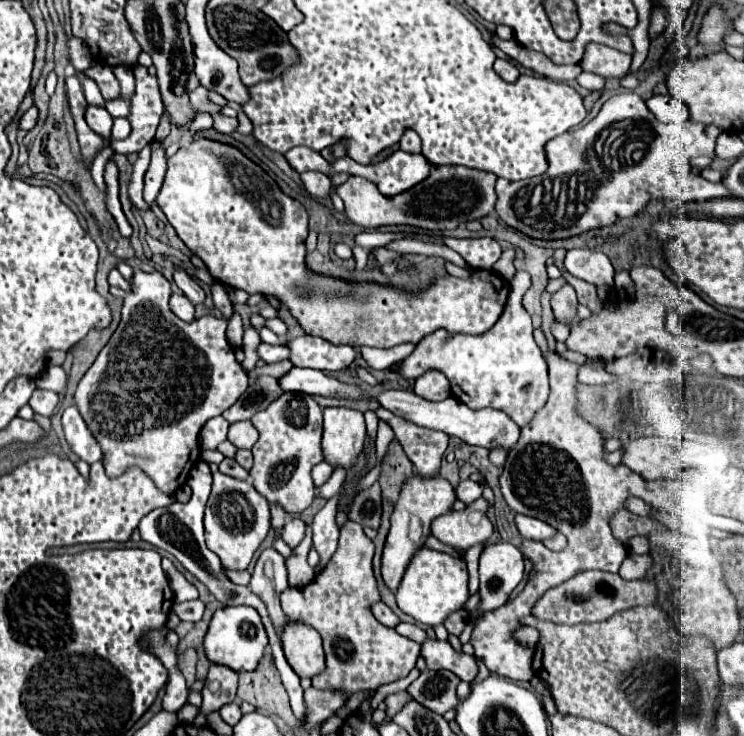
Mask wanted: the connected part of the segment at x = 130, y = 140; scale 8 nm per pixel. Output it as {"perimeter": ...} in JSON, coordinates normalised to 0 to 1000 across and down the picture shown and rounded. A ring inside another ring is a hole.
{"perimeter":[[[184,88],[179,94],[183,106],[183,120],[176,132],[176,183],[165,192],[149,192],[147,197],[155,202],[155,208],[187,208],[195,194],[200,194],[208,186],[208,175],[214,170],[214,159],[219,154],[216,126],[211,118],[211,107],[198,99],[195,91]]]}

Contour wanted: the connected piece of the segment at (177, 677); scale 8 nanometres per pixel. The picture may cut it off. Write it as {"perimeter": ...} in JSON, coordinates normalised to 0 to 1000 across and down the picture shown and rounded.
{"perimeter":[[[238,906],[227,909],[227,925],[219,944],[219,963],[222,966],[241,966],[251,955],[251,931]]]}

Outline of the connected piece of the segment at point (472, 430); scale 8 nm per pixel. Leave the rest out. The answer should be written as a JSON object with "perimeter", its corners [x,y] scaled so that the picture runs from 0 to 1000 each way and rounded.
{"perimeter":[[[520,529],[507,539],[507,548],[512,548],[517,556],[523,556],[526,561],[550,569],[555,575],[560,575],[563,580],[574,580],[574,583],[587,583],[595,586],[601,591],[617,594],[630,605],[647,605],[652,610],[660,607],[690,607],[698,596],[698,580],[681,567],[676,564],[676,558],[665,558],[665,556],[649,556],[649,558],[633,558],[625,548],[617,548],[617,542],[601,539],[598,545],[574,545],[563,537],[558,537],[555,531],[544,531],[544,529]]]}

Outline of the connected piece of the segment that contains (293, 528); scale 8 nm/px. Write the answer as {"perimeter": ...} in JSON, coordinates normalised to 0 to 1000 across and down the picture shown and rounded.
{"perimeter":[[[402,702],[388,705],[388,708],[383,711],[383,716],[380,716],[380,735],[383,735],[388,743],[397,746],[397,743],[407,735],[410,719],[413,719],[413,711],[410,711],[407,705],[402,705]]]}

